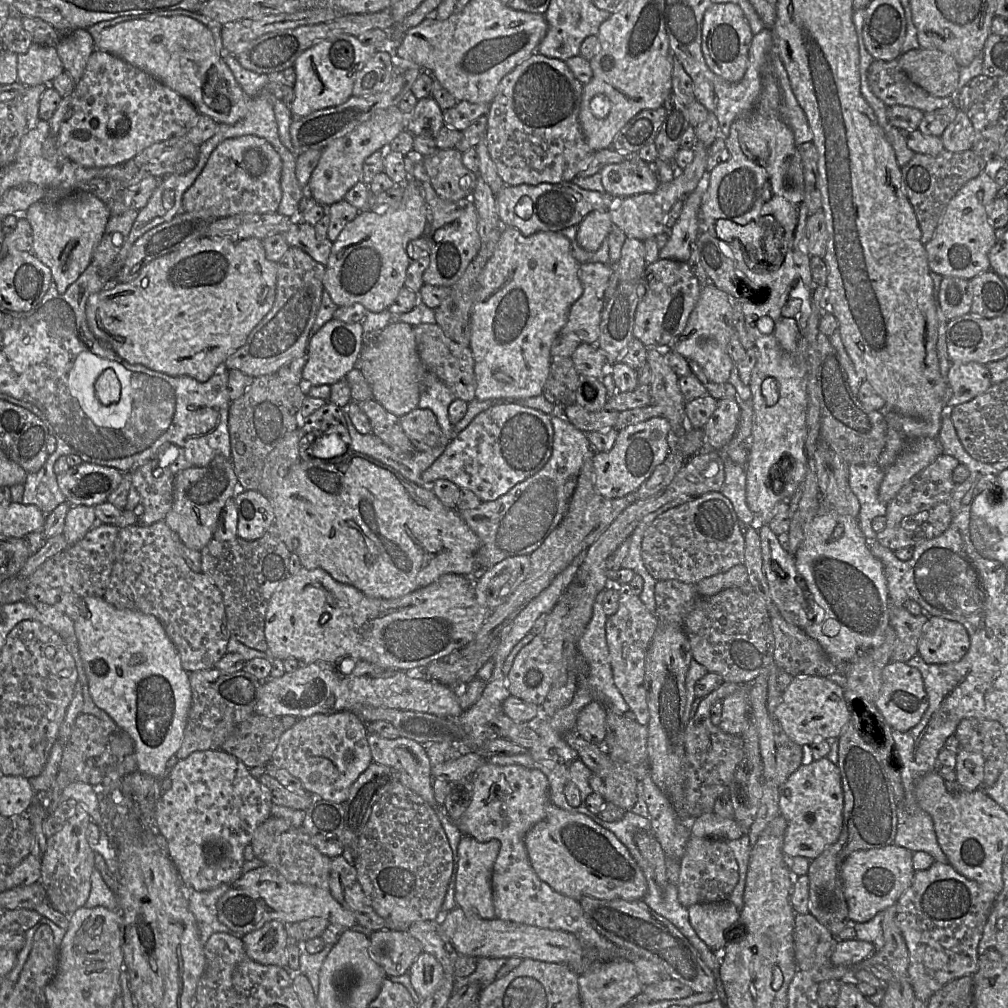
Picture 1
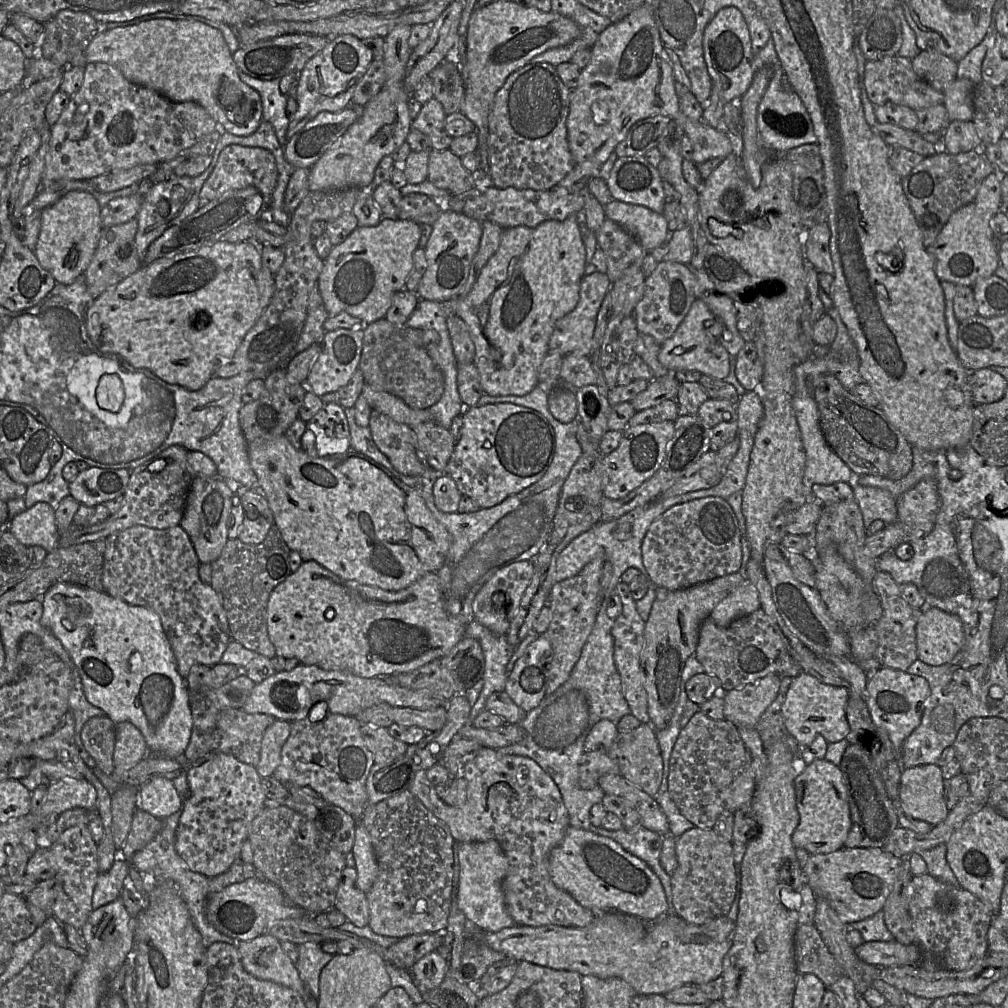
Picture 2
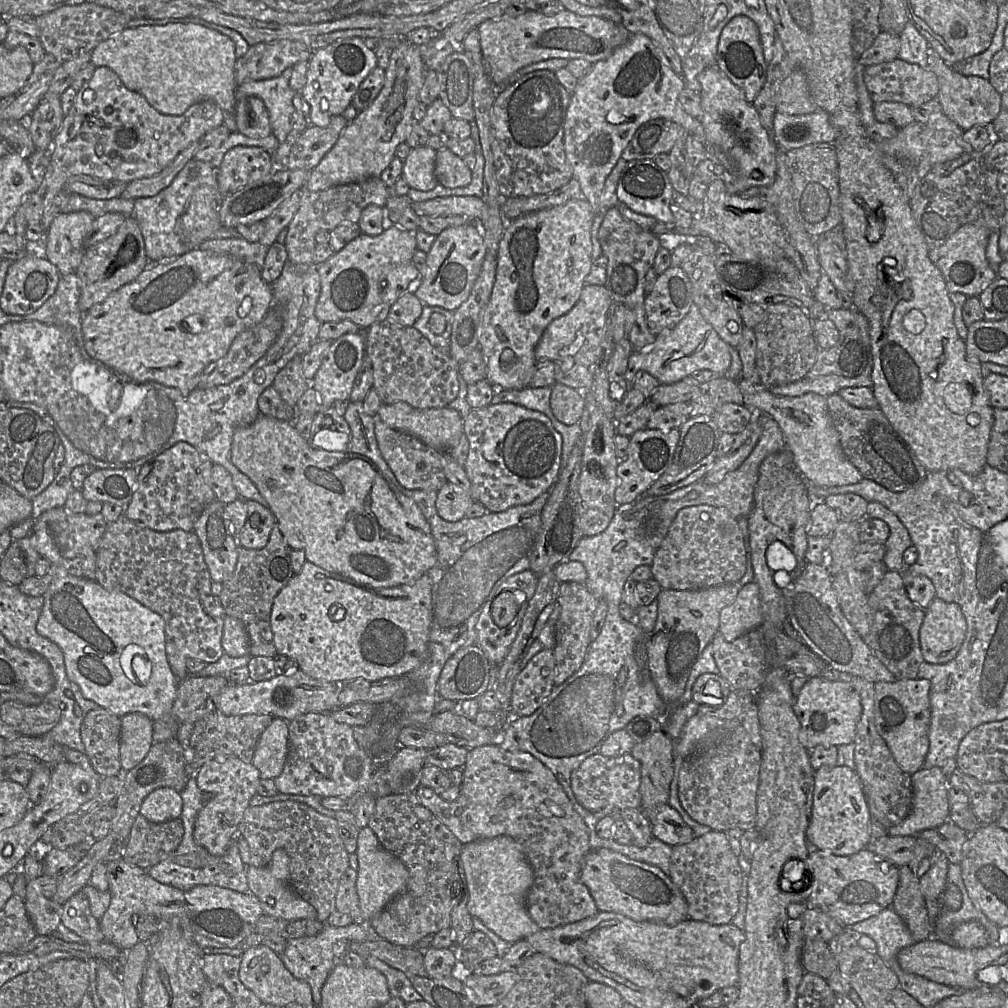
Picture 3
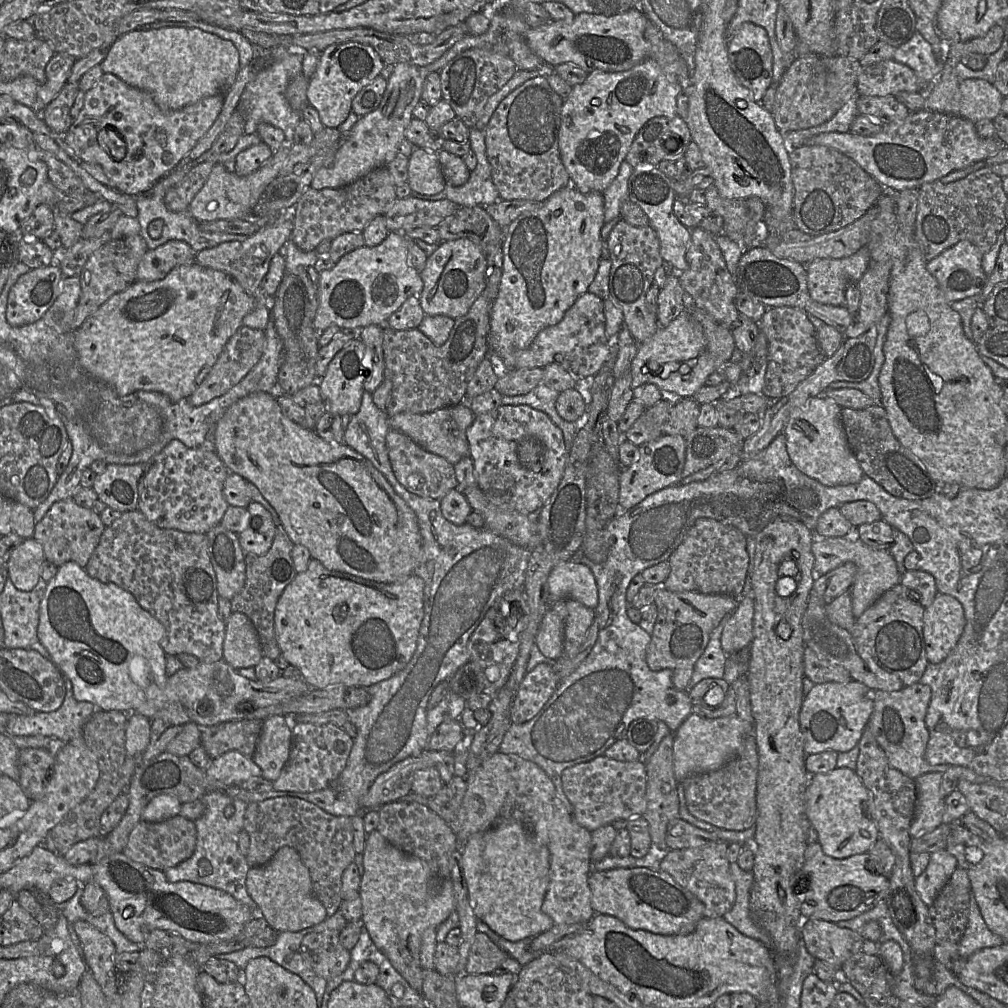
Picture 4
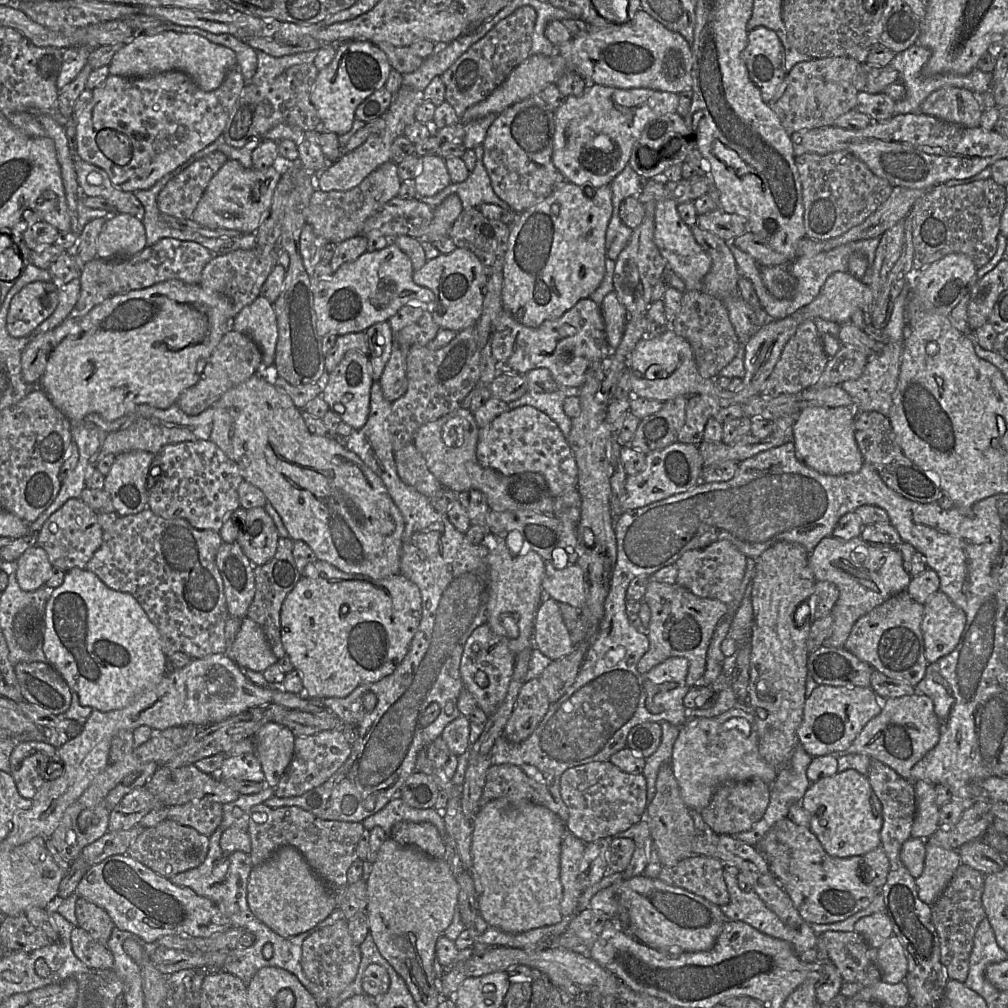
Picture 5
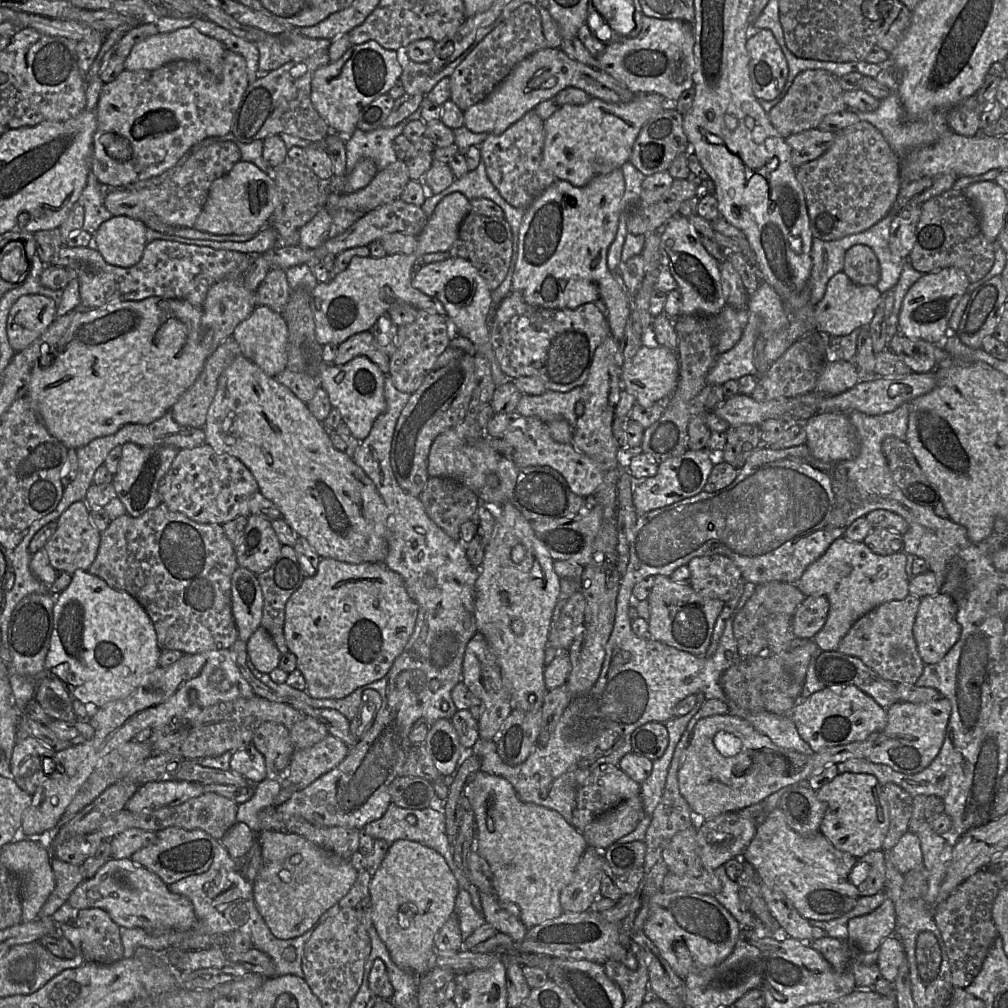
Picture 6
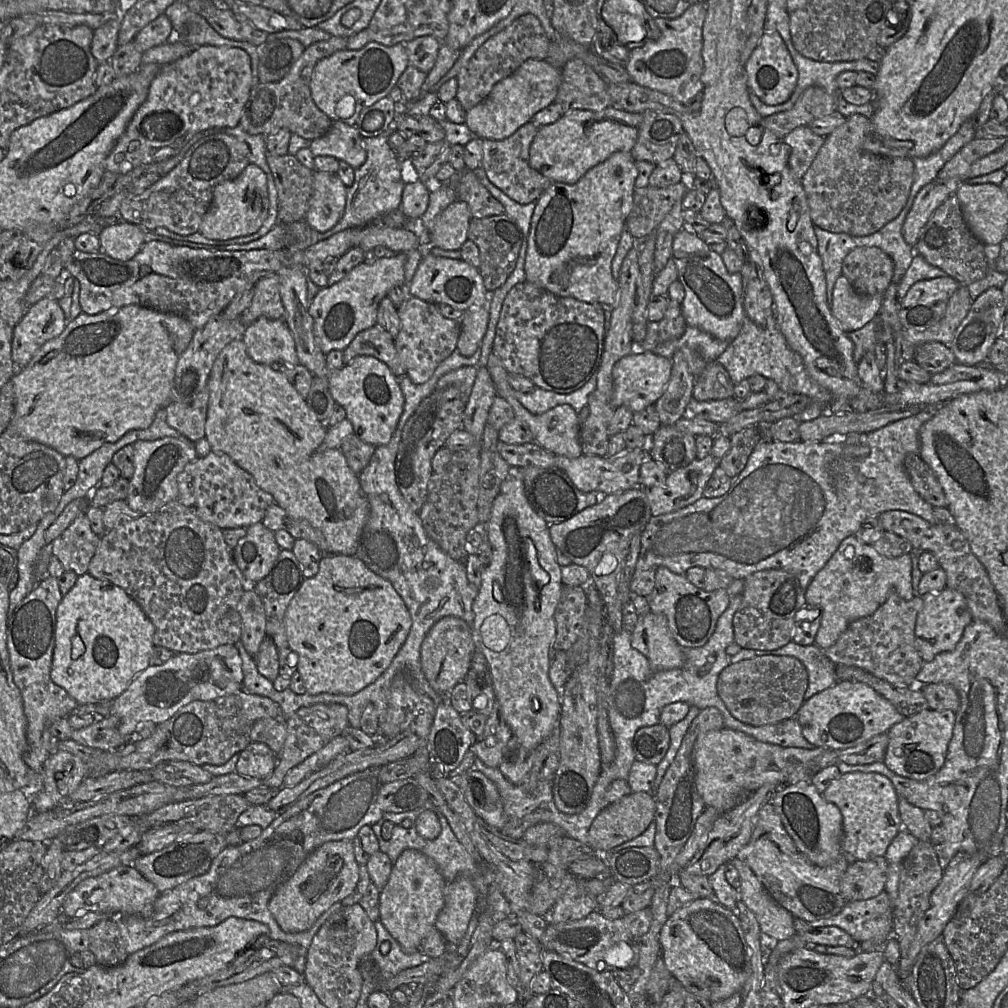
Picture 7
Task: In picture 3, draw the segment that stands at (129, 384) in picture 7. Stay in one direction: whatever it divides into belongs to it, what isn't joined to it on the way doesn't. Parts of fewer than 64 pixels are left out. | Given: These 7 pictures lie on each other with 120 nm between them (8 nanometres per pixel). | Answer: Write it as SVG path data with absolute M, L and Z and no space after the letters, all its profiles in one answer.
M195 248L171 260L151 263L133 281L110 294L103 302L92 306L82 318L84 348L90 359L113 371L123 381L133 383L156 382L164 386L177 388L184 395L189 395L198 387L204 369L209 364L222 359L227 354L234 339L240 333L261 322L269 309L272 308L272 305L271 285L263 280L260 267L230 255Z

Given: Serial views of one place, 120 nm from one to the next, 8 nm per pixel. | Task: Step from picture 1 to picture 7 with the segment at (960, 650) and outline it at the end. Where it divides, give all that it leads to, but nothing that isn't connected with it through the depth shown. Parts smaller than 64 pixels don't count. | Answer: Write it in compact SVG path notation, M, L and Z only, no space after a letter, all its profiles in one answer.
M945 587L941 592L927 594L922 598L923 605L915 623L915 647L922 661L930 662L936 655L955 649L973 618L965 597L956 590Z

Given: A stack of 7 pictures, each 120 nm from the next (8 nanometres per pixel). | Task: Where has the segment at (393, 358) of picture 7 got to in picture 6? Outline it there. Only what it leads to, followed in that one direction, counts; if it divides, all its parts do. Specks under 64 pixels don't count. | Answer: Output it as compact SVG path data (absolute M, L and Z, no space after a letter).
M369 330L354 334L339 344L333 364L343 365L359 355L369 358L385 375L388 375L390 357L380 349Z

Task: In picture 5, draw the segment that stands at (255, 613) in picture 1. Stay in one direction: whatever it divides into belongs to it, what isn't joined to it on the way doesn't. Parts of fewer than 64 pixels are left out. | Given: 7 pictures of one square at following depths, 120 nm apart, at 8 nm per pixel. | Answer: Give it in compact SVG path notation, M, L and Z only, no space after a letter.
M279 537L277 550L273 558L263 565L254 566L255 595L246 616L262 628L272 652L278 659L286 655L281 641L281 607L288 593L292 591L301 579L301 575L293 559L293 545L294 541L290 537Z

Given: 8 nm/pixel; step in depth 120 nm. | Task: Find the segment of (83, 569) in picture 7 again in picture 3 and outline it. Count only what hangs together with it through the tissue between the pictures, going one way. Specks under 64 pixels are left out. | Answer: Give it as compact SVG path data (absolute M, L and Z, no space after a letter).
M55 507L41 514L36 522L45 522L61 556L73 559L97 552L108 523L102 513L69 513L63 507Z

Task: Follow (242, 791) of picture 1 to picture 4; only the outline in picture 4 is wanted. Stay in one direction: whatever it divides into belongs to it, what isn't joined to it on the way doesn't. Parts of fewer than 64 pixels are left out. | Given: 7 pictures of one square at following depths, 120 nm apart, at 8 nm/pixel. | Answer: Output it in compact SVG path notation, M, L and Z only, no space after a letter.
M229 751L212 760L205 774L214 791L223 791L229 786L240 786L252 777L262 776L262 770L251 757Z

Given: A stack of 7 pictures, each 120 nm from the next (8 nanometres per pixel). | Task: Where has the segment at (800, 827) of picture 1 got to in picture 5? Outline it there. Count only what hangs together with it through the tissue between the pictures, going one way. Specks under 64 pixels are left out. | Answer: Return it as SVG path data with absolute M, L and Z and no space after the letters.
M847 769L811 783L802 798L802 806L810 815L810 830L831 856L846 858L863 856L881 846L882 805L867 776Z

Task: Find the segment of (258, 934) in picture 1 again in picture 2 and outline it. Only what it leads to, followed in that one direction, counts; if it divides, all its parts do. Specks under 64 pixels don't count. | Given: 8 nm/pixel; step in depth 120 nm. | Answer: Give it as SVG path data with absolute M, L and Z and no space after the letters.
M261 934L252 940L240 941L238 952L247 973L257 979L288 987L304 999L305 984L277 938Z

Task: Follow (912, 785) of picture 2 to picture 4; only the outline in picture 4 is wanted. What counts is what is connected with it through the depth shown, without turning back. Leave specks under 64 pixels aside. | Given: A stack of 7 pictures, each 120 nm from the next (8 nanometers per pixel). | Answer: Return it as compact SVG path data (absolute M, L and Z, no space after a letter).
M940 772L925 773L915 779L917 803L910 834L919 837L945 822L946 797L942 793Z

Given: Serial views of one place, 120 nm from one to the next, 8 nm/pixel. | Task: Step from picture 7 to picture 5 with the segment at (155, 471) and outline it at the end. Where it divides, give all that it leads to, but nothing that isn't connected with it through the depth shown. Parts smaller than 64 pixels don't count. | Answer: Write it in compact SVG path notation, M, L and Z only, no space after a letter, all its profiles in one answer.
M146 451L120 453L107 475L103 489L109 494L115 512L119 516L137 514L148 508L147 477L155 454Z

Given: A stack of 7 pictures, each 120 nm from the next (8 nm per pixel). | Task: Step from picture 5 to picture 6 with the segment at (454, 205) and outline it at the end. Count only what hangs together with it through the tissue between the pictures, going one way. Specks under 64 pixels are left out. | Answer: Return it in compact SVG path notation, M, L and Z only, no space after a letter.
M453 192L445 196L416 236L418 246L415 254L418 261L427 253L447 252L459 239L459 227L470 211L470 201L462 193Z

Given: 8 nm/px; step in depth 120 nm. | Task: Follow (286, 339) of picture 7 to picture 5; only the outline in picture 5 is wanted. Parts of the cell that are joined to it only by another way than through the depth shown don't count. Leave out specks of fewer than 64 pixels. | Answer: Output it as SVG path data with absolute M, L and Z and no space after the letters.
M259 295L231 321L231 329L249 336L260 348L262 367L274 367L278 327L273 304Z

